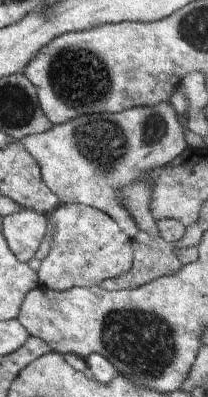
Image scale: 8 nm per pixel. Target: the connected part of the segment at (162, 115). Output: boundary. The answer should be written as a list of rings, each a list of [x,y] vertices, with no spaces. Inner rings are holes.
[[[169,100],[153,106],[137,106],[121,114],[85,114],[63,124],[52,124],[51,130],[27,136],[20,144],[37,162],[45,187],[57,196],[60,205],[78,203],[101,210],[127,234],[136,231],[137,226],[133,216],[123,208],[121,188],[145,178],[147,172],[154,175],[157,168],[170,166],[188,154],[179,114]]]

